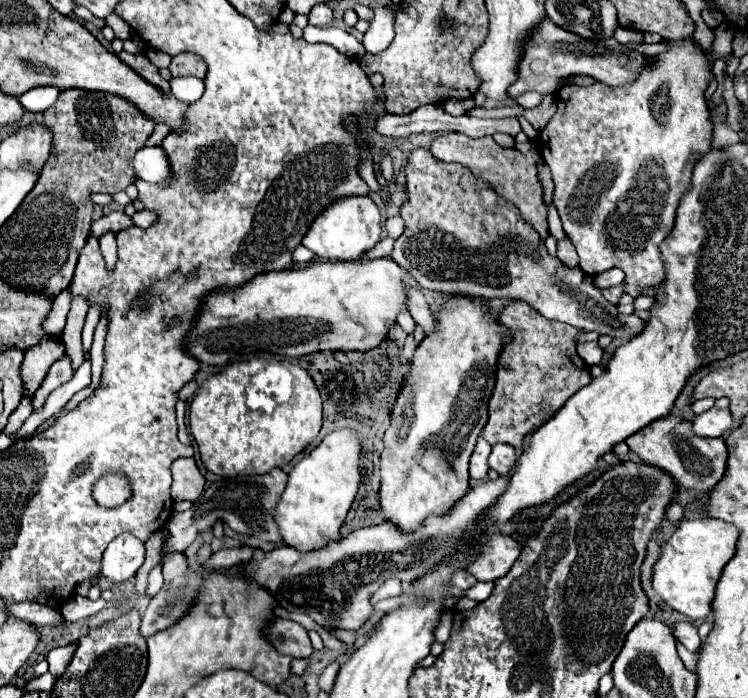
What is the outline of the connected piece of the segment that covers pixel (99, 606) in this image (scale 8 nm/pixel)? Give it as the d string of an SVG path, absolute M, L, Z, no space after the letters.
M73 596L61 608L61 614L67 623L77 622L88 615L97 614L106 606L106 601L99 598L95 601L87 597Z

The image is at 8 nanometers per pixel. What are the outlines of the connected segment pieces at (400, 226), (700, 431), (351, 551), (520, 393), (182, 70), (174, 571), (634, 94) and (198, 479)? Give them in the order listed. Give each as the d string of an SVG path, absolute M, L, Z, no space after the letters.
M400 216L388 218L386 220L386 230L388 230L388 236L392 236L392 238L402 236L402 232L404 232L404 220Z
M712 408L712 410L696 416L692 422L694 434L702 436L702 438L720 438L730 428L732 428L730 410L718 410L718 408Z
M508 476L498 480L480 482L470 488L470 492L446 514L432 516L424 526L414 534L402 534L392 522L378 526L368 526L356 532L350 532L346 538L328 542L324 548L300 552L292 546L280 546L274 552L266 554L264 560L250 560L242 568L248 574L266 586L272 596L290 612L314 612L314 622L330 632L358 630L374 612L370 598L372 594L390 578L416 580L428 572L436 562L440 562L452 546L458 542L458 536L472 524L496 498L506 490Z
M522 300L508 302L498 314L498 322L508 328L510 342L498 356L496 386L488 402L488 422L480 436L490 444L504 442L522 450L524 436L548 422L572 394L592 382L592 376L576 354L576 328L545 318Z
M178 54L172 58L172 76L198 76L204 78L206 76L206 64L200 56L196 54Z
M166 552L162 556L162 566L164 566L164 586L162 590L150 600L144 616L142 616L142 624L140 624L140 634L144 638L156 634L158 630L164 630L168 626L172 626L178 618L184 616L184 612L192 606L192 600L200 588L200 582L204 580L202 574L196 574L188 562L186 556L182 552Z
M692 38L676 40L668 52L658 56L654 68L644 70L634 84L628 84L624 88L608 88L600 82L596 82L592 86L570 86L570 84L562 86L554 96L558 100L556 102L558 110L550 118L546 128L540 132L540 154L542 154L544 162L548 164L554 186L556 186L554 188L554 204L562 218L566 236L570 238L570 242L574 244L574 248L580 256L580 268L586 274L602 274L610 268L622 268L626 272L626 292L634 298L638 296L638 292L644 286L658 286L664 280L664 262L660 256L660 244L664 238L670 236L670 232L674 228L676 210L680 206L680 198L692 186L692 170L694 170L696 162L700 162L712 150L712 120L710 120L710 112L708 112L706 98L704 98L704 90L708 88L710 78L712 78L710 60L704 56L704 50Z
M178 458L172 464L172 498L194 502L204 492L204 476L194 458Z

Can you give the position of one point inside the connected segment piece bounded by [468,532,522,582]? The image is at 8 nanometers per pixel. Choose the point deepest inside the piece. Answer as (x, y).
(501, 552)

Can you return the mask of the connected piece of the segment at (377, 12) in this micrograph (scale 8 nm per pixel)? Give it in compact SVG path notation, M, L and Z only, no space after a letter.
M380 4L374 8L374 18L368 32L364 34L364 48L368 54L384 52L394 40L394 10L390 4Z

